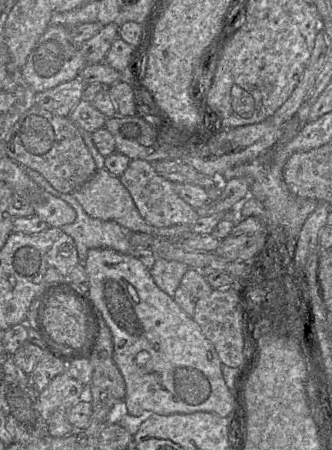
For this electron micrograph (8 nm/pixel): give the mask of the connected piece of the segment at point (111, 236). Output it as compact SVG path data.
M25 168L28 176L42 189L62 199L76 212L73 223L61 227L63 233L73 238L79 262L86 260L88 251L95 248L109 248L123 254L131 253L128 232L115 221L103 221L89 216L72 193L57 191L39 172Z

